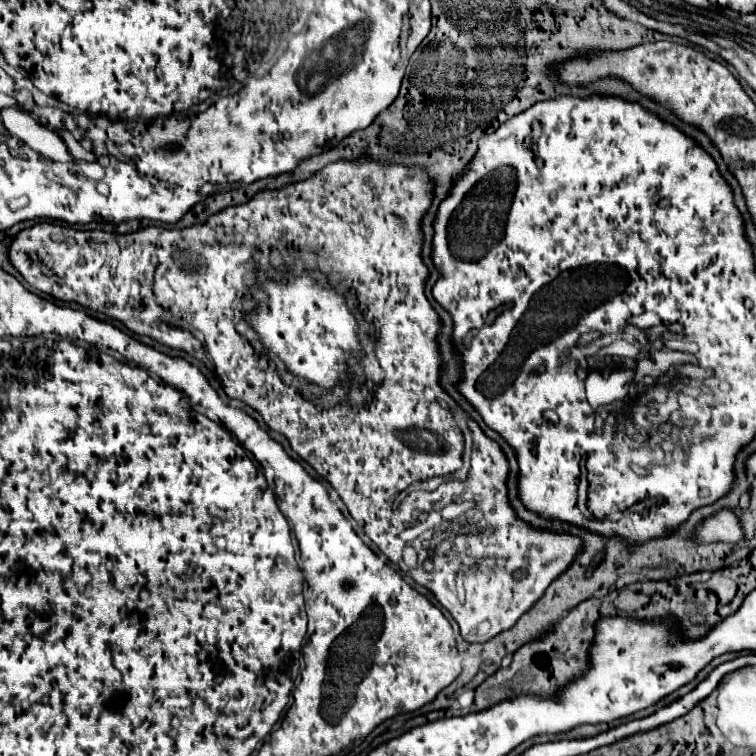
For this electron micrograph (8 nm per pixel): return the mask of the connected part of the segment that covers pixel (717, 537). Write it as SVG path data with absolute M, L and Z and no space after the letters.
M720 510L716 516L704 520L704 524L698 528L698 542L728 542L736 544L742 540L744 532L740 526L740 520L730 510Z

